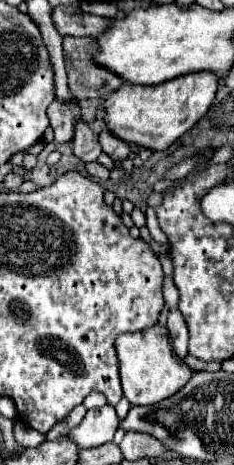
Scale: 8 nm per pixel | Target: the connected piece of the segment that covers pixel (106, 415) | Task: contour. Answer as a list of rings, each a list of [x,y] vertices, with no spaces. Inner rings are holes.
[[[107,404],[97,410],[87,410],[83,422],[77,428],[65,432],[65,436],[73,438],[79,448],[95,448],[105,442],[111,442],[117,426],[119,418],[115,414],[115,408]]]

